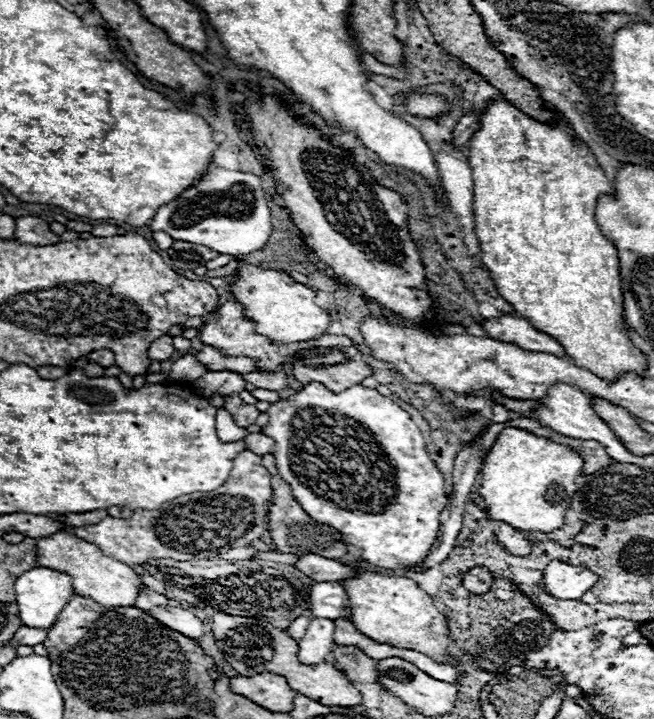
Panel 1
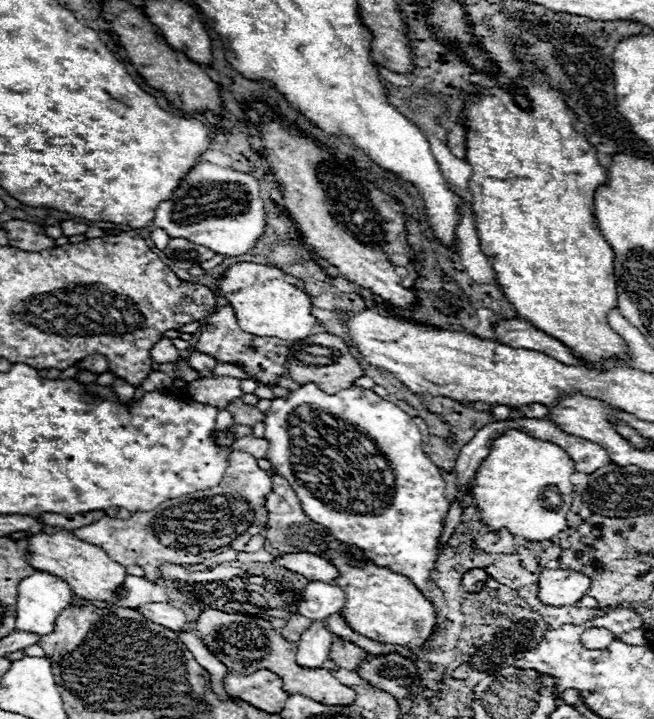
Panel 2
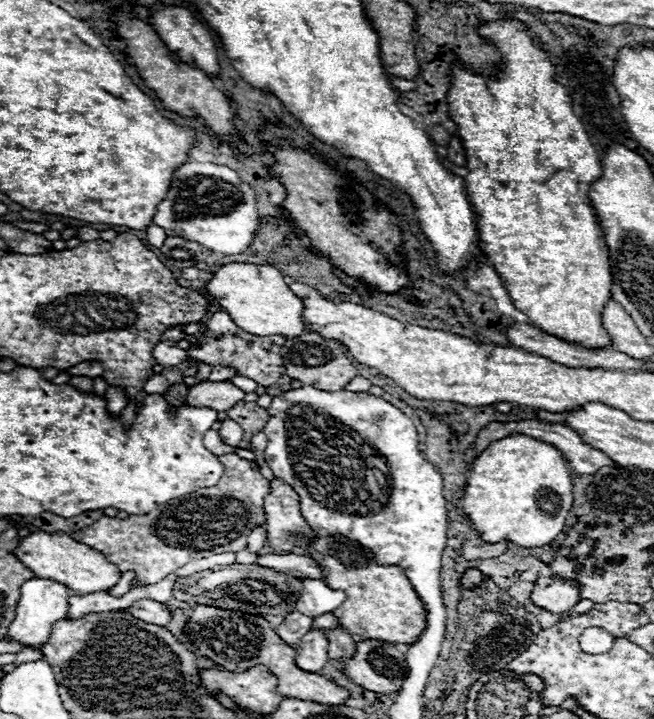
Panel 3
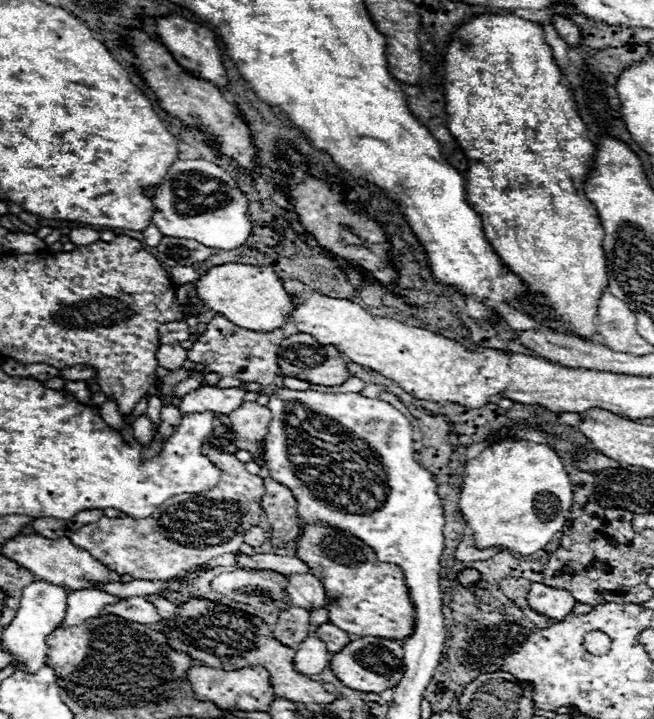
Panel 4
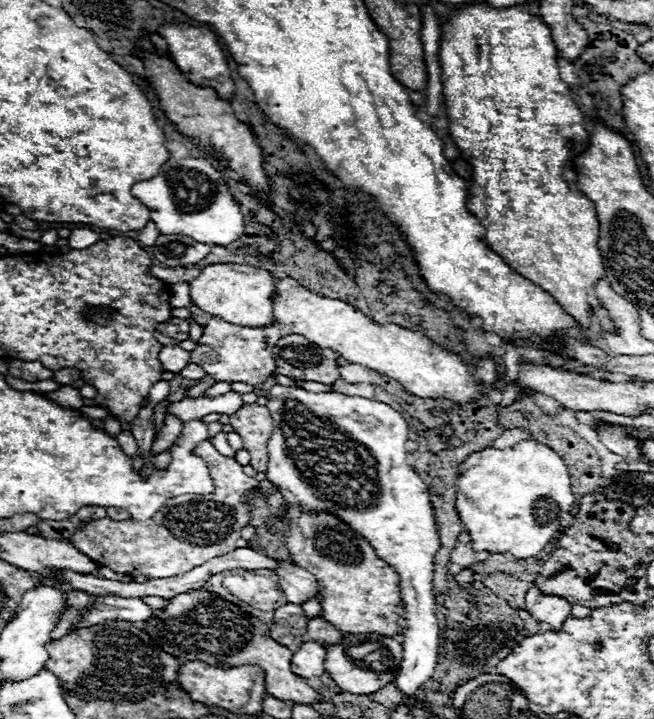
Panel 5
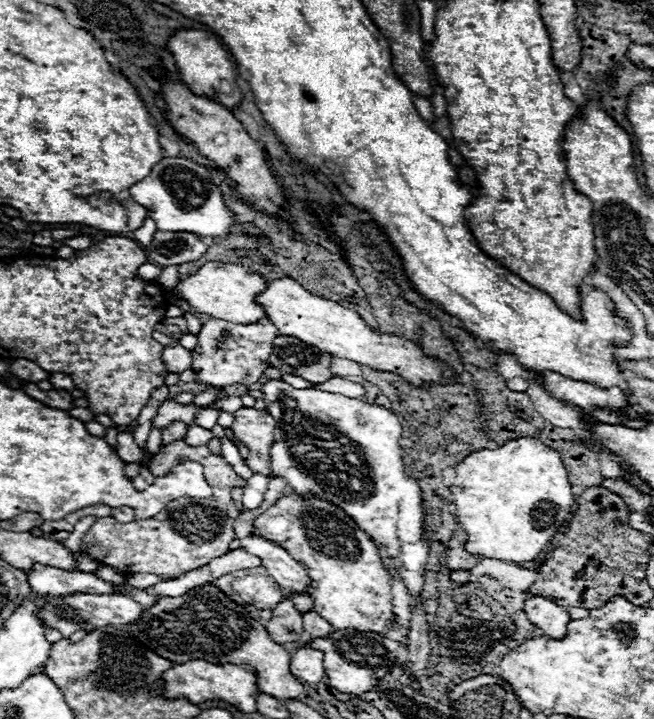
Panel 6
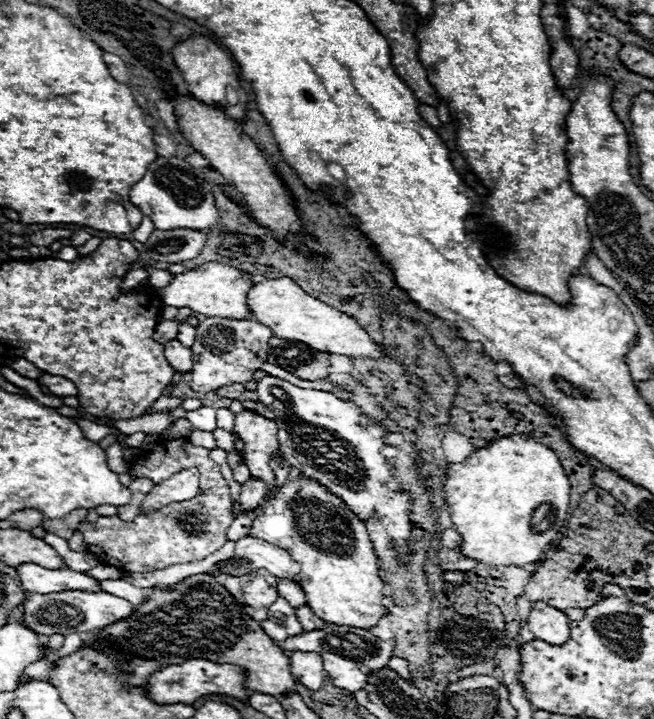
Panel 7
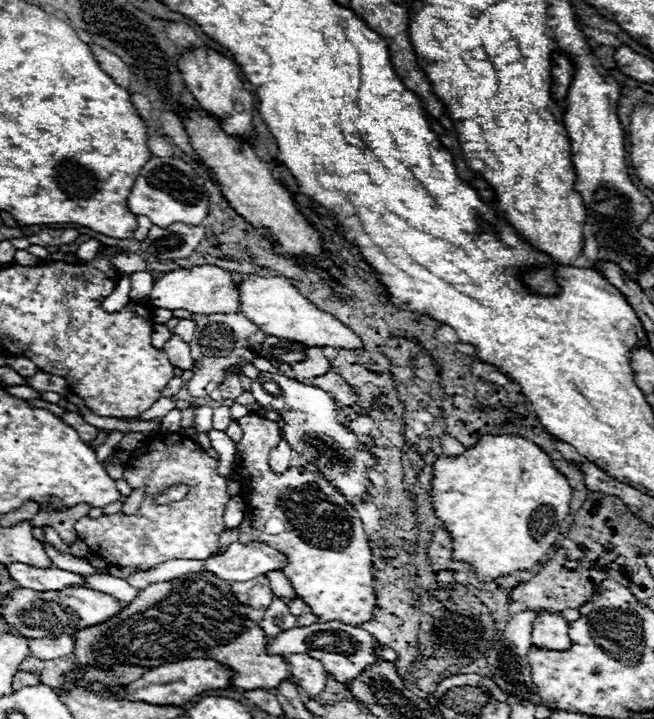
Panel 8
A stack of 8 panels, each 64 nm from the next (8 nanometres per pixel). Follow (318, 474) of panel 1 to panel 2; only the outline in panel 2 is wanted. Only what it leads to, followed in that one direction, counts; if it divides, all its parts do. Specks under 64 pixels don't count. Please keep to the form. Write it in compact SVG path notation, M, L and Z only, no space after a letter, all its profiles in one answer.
M304 384L300 386L298 390L290 392L288 396L284 398L274 398L272 400L272 406L270 410L266 410L266 440L270 444L268 452L266 452L266 460L270 460L272 464L272 470L286 478L290 482L290 486L294 488L300 504L302 504L302 510L304 514L324 526L336 540L340 542L348 542L348 544L354 544L358 548L362 548L368 558L376 564L376 566L384 566L384 568L390 568L394 572L400 572L404 576L408 576L412 580L412 584L428 598L432 600L432 590L428 588L428 580L430 580L430 572L434 570L436 562L438 562L438 544L440 544L440 536L442 536L442 528L444 528L444 518L448 514L448 500L444 498L444 478L440 474L440 470L434 466L434 462L426 456L426 452L422 450L422 434L418 430L418 426L412 422L412 418L402 412L396 404L376 396L372 390L362 390L362 388L346 388L338 394L326 394L322 392L316 384Z

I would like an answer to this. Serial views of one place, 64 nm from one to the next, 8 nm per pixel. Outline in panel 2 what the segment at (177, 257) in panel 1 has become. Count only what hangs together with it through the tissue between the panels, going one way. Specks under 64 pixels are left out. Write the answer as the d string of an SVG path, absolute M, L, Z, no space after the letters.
M172 238L172 240L168 242L168 246L158 252L158 256L160 256L162 262L164 262L166 266L170 266L172 270L176 270L176 268L188 270L188 268L200 266L202 262L214 258L214 252L202 248L200 245L192 244L192 242L186 242L186 240Z

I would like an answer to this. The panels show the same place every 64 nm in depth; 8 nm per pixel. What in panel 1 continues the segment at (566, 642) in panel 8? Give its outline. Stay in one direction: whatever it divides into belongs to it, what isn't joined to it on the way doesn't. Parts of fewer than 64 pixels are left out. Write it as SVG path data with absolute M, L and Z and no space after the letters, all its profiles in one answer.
M562 560L550 562L544 570L544 590L556 600L580 600L598 580L596 574L582 566L570 566Z

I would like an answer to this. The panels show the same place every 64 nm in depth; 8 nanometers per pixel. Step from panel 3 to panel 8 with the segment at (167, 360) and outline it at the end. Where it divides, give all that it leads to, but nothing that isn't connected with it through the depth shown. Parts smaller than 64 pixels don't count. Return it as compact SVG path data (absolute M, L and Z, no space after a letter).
M172 336L166 344L164 344L164 352L170 358L170 362L180 368L180 370L190 370L194 368L194 360L190 356L190 344L184 342L180 336Z

